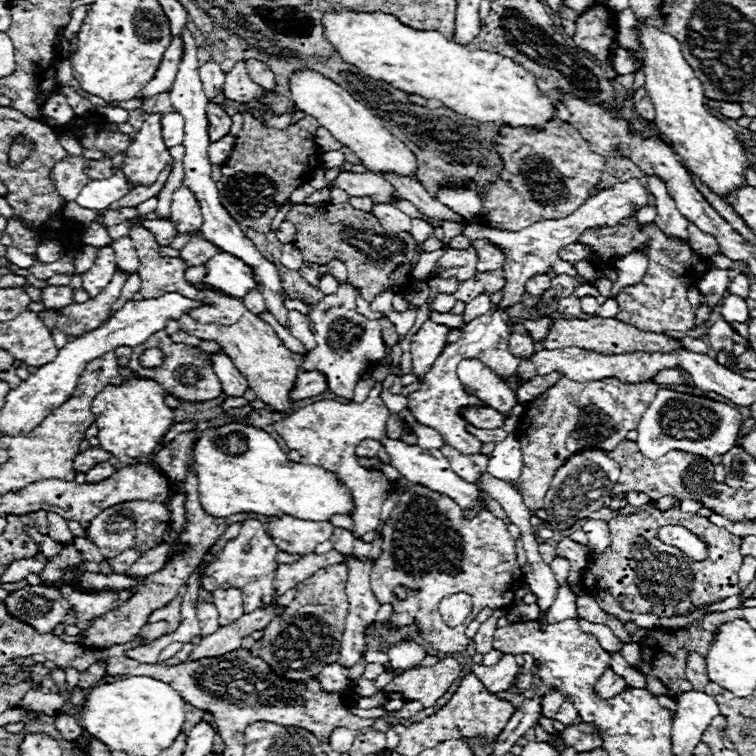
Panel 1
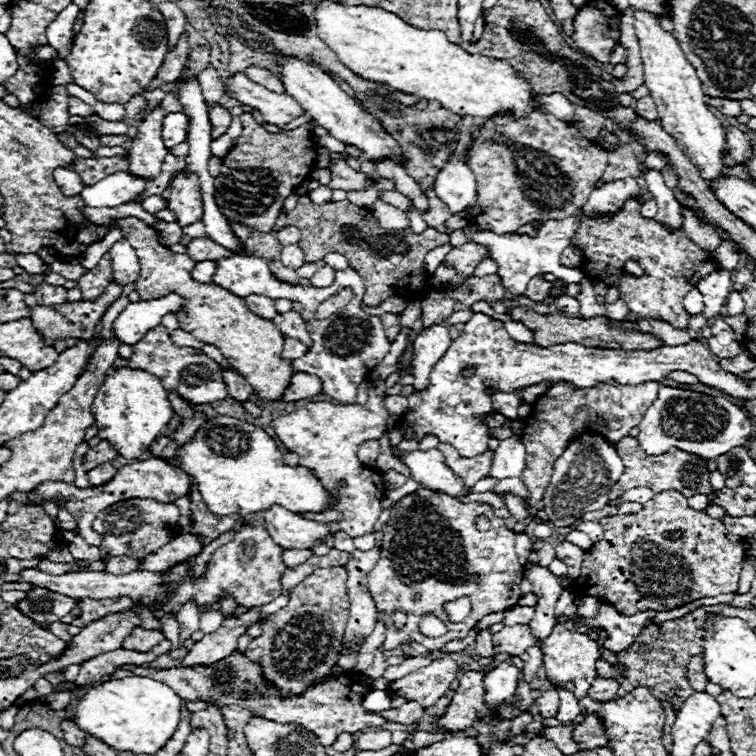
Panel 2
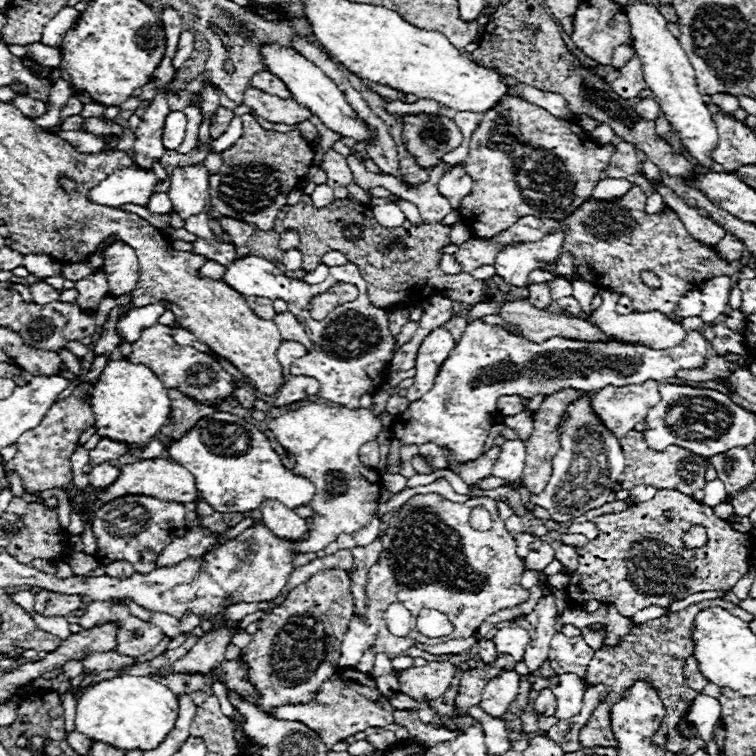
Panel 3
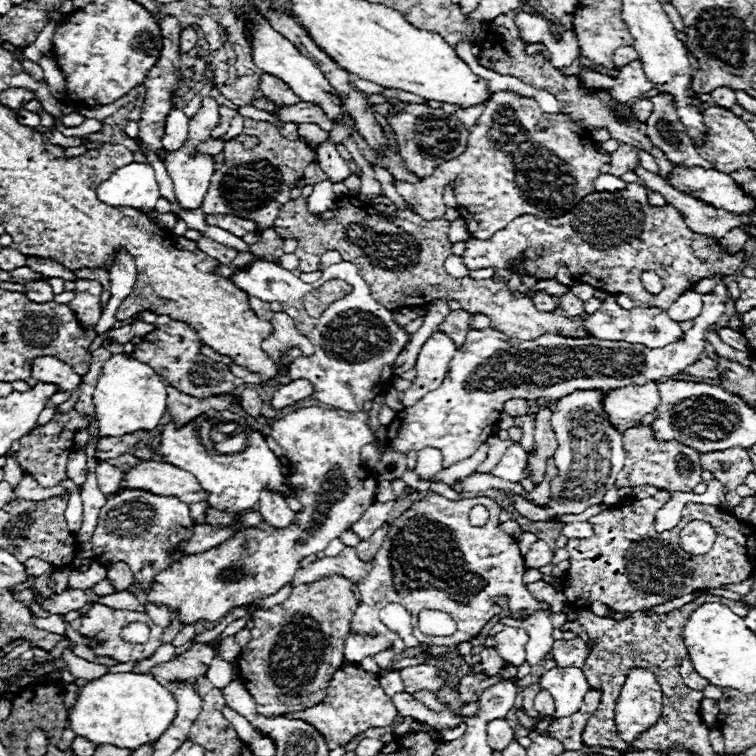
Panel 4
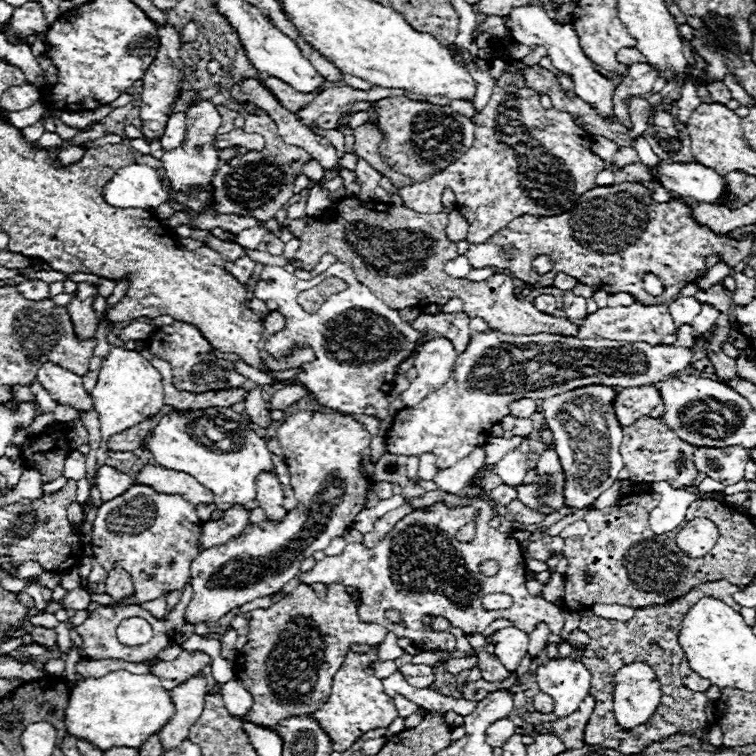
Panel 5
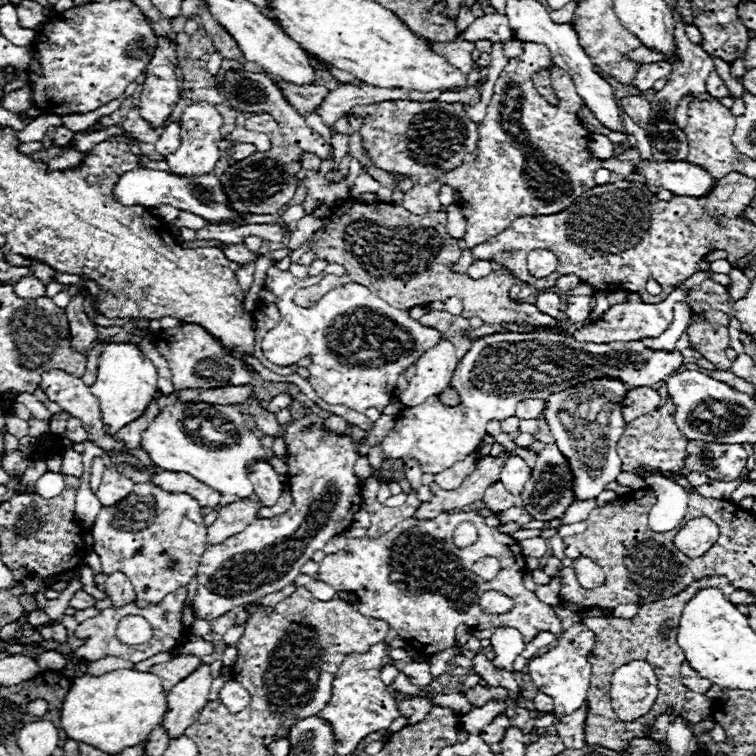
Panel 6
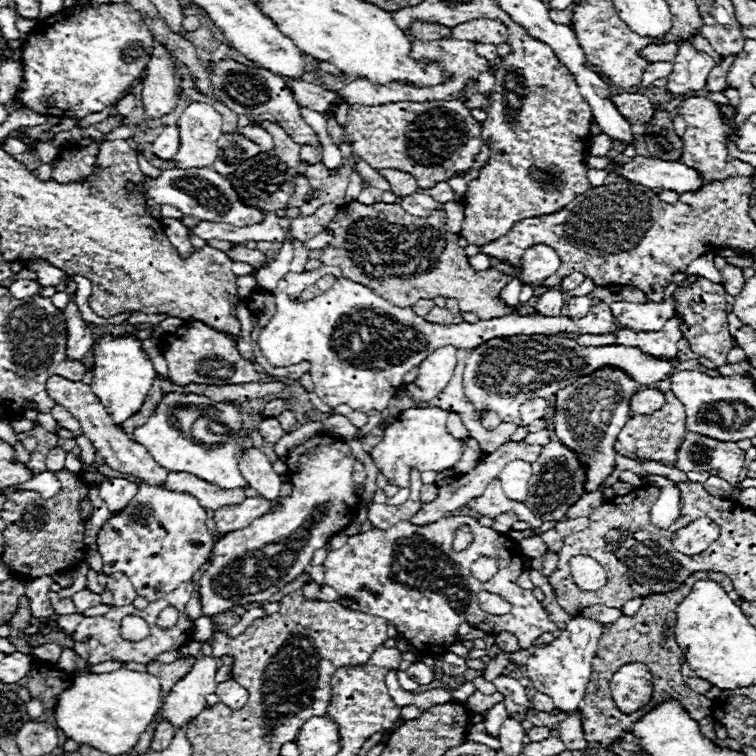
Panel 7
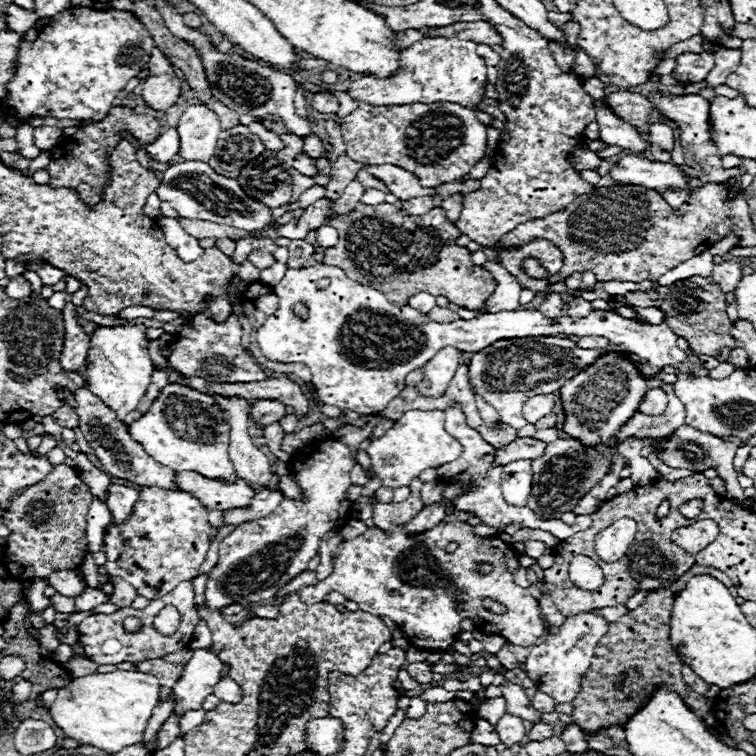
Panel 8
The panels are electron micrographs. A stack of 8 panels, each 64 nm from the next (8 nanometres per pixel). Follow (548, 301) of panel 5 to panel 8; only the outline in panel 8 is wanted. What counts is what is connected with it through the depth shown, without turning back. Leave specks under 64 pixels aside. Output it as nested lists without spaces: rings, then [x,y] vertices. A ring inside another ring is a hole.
[[[550,292],[544,296],[544,302],[538,308],[546,318],[558,318],[562,316],[562,294],[560,292]]]

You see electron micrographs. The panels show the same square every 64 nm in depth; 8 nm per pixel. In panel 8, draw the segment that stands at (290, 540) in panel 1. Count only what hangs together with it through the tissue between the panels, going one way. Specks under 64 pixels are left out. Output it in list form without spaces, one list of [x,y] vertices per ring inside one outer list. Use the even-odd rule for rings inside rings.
[[[214,396],[214,400],[218,402],[218,406],[222,406],[222,410],[228,414],[228,424],[230,424],[230,458],[234,460],[234,468],[236,468],[236,474],[244,480],[248,480],[250,484],[258,484],[262,488],[268,488],[268,490],[276,490],[278,488],[278,482],[280,482],[280,476],[274,474],[270,470],[270,462],[268,458],[252,444],[250,436],[248,436],[248,402],[242,400],[242,398],[218,398]]]

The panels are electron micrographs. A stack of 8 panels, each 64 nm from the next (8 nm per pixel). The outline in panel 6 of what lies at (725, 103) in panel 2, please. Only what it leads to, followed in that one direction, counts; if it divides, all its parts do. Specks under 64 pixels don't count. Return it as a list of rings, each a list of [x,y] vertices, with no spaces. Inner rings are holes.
[[[714,70],[714,72],[710,72],[710,76],[708,76],[708,84],[706,84],[706,90],[708,90],[708,94],[710,94],[712,98],[716,98],[716,100],[730,96],[728,88],[724,86],[724,82],[722,82],[722,80],[720,80],[720,76],[716,74],[716,70]]]

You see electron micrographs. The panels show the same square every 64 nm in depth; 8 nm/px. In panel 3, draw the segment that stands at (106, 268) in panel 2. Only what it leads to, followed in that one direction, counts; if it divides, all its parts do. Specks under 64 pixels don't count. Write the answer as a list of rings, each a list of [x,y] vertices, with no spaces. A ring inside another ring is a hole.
[[[100,270],[98,274],[90,274],[82,280],[76,282],[76,290],[78,290],[78,298],[74,300],[74,304],[82,306],[82,308],[98,308],[100,300],[106,296],[108,292],[108,278],[106,272]]]

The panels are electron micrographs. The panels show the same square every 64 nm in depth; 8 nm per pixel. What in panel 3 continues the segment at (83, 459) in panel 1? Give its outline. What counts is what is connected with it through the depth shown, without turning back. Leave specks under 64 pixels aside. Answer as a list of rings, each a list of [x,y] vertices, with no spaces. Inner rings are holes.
[[[102,438],[100,442],[98,442],[98,446],[94,448],[94,450],[90,450],[90,466],[98,466],[98,464],[102,464],[102,462],[108,462],[108,460],[116,460],[118,456],[122,456],[122,454],[126,454],[126,444],[118,444],[118,442],[114,442],[114,440],[106,440],[106,438]]]

